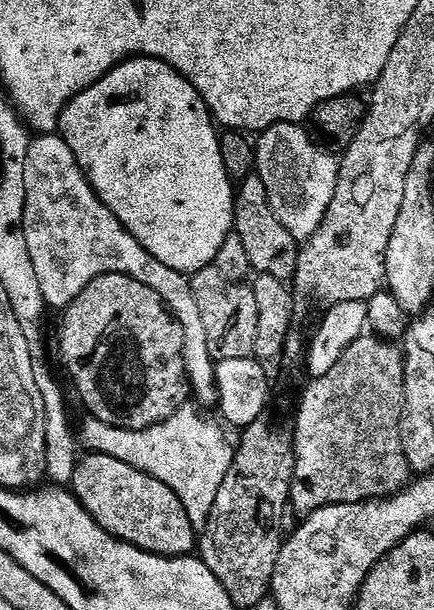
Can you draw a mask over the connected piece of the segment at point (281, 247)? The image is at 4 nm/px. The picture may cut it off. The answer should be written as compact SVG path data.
M250 176L239 182L235 195L234 236L242 239L242 247L246 247L246 259L250 259L253 270L259 275L272 275L279 281L291 282L296 276L296 264L300 258L301 246L274 215L266 195L266 183L262 183L262 179L258 176Z

